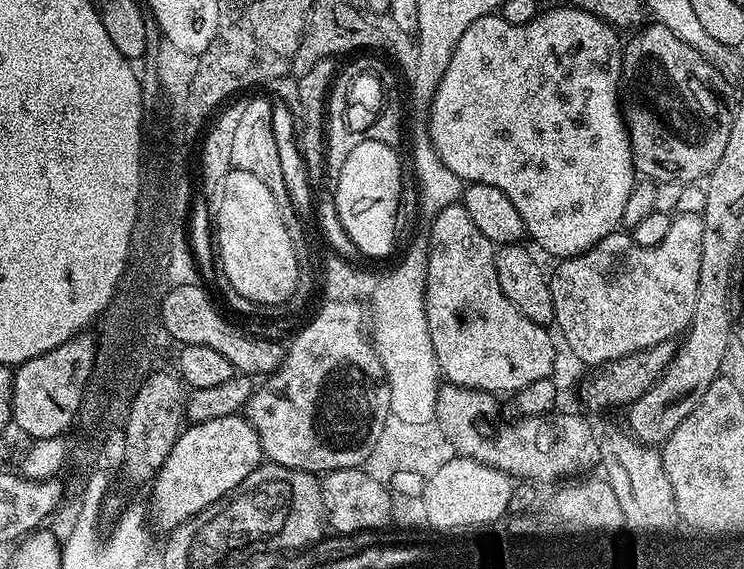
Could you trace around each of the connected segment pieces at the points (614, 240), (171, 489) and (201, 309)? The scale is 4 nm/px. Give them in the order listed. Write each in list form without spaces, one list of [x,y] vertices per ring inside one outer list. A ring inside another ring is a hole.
[[[677,215],[672,221],[666,238],[662,238],[662,242],[658,242],[658,246],[638,246],[627,231],[617,230],[611,232],[606,238],[602,238],[594,246],[590,246],[590,250],[586,250],[577,256],[569,256],[561,259],[559,263],[557,263],[560,265],[557,266],[556,273],[551,273],[548,282],[550,294],[554,298],[554,324],[555,327],[560,327],[560,335],[558,332],[559,339],[568,345],[570,350],[581,359],[581,362],[583,362],[585,366],[599,366],[606,362],[614,362],[618,358],[626,358],[630,354],[641,352],[650,346],[658,346],[662,342],[679,337],[681,333],[687,329],[688,325],[692,323],[694,298],[698,294],[698,266],[702,266],[703,221],[703,215]]]
[[[243,415],[188,424],[161,468],[157,470],[155,479],[151,481],[151,519],[153,516],[164,530],[177,528],[182,522],[197,516],[199,512],[206,510],[206,506],[218,502],[218,498],[238,487],[253,470],[260,467],[264,459],[258,434]]]
[[[199,283],[178,286],[170,290],[162,302],[160,317],[164,323],[165,333],[177,340],[177,345],[193,344],[194,346],[210,346],[210,350],[218,350],[226,362],[230,362],[237,373],[253,378],[264,378],[276,371],[282,359],[282,344],[276,340],[267,340],[264,336],[251,336],[243,332],[236,324],[231,324],[218,309],[212,305],[206,289]]]

